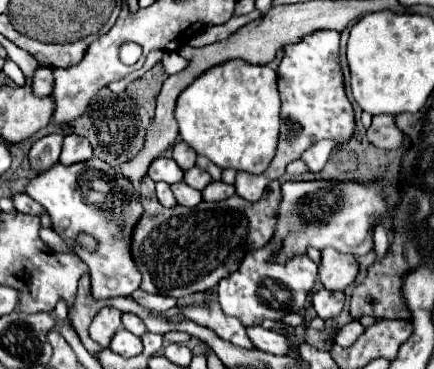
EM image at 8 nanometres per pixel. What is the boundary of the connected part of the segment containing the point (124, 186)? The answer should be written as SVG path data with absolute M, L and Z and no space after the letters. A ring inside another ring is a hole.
M95 157L73 165L55 163L51 169L41 171L37 177L29 179L25 193L47 207L53 229L89 265L93 299L101 301L117 295L127 297L139 287L141 273L137 273L137 267L129 257L129 235L133 233L137 217L141 217L141 203L135 187L125 181L125 177L121 177L111 165ZM79 233L93 235L99 241L99 249L89 253L77 247L73 241Z

